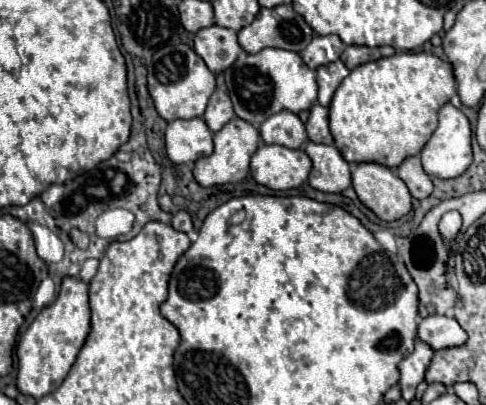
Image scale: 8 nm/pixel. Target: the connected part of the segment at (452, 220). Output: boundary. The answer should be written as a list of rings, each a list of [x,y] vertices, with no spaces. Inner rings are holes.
[[[449,211],[447,215],[443,215],[441,219],[441,233],[445,235],[447,241],[453,241],[453,237],[457,235],[461,227],[461,215],[457,211]]]

